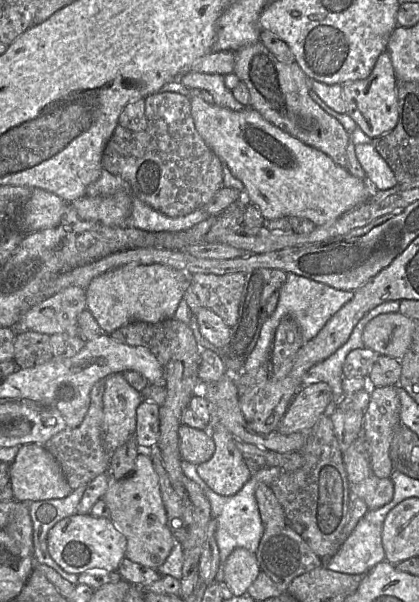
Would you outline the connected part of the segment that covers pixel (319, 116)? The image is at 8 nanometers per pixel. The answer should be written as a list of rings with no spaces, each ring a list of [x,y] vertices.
[[[261,43],[246,45],[235,51],[233,74],[249,92],[250,107],[289,135],[328,155],[346,168],[346,148],[350,134],[334,117],[324,112],[309,95],[309,79],[298,64],[283,63]]]

